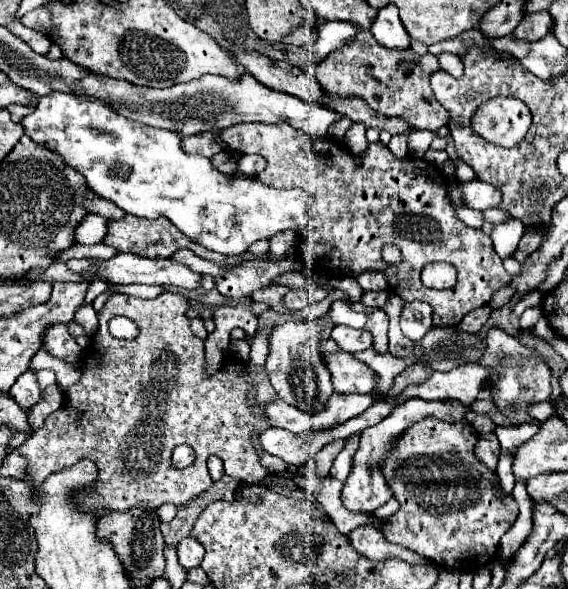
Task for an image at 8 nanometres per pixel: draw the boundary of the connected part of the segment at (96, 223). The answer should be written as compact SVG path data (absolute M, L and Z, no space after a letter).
M86 214L86 220L78 224L78 230L74 230L74 242L78 244L98 244L106 236L106 224L108 220L98 214Z

